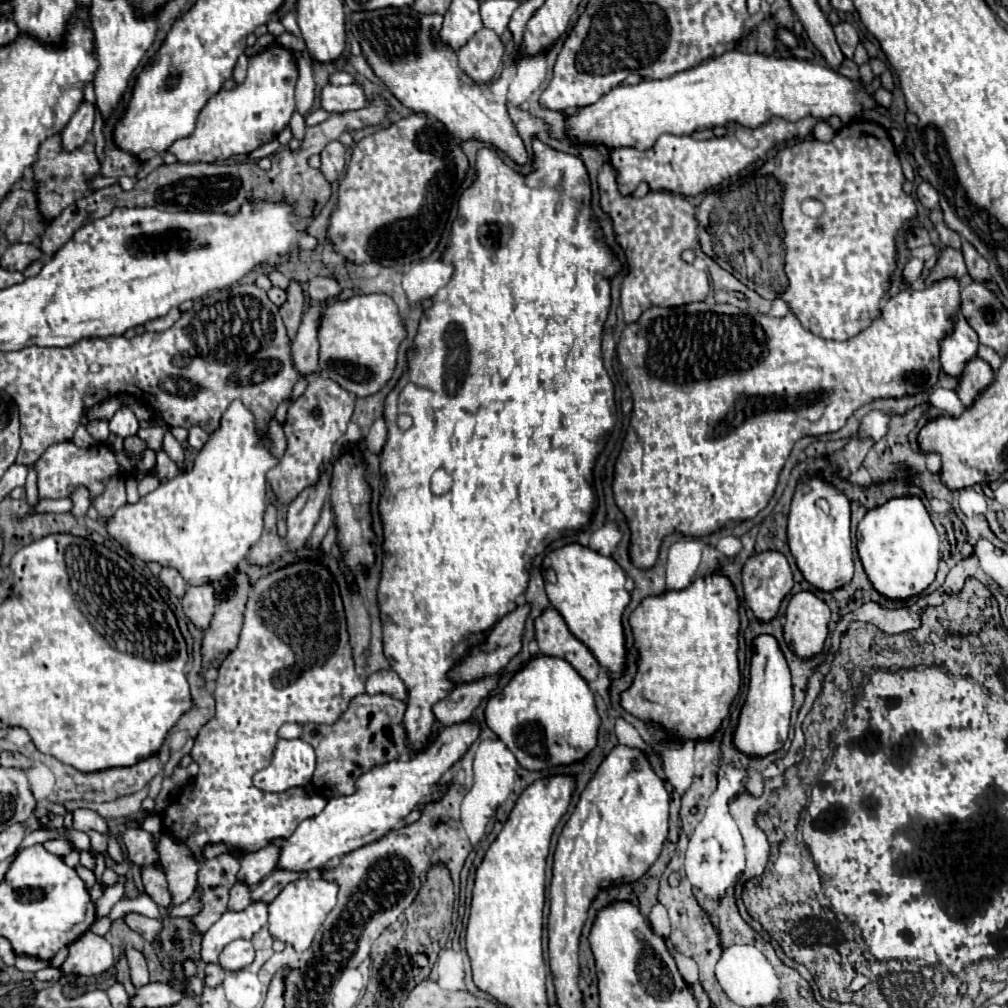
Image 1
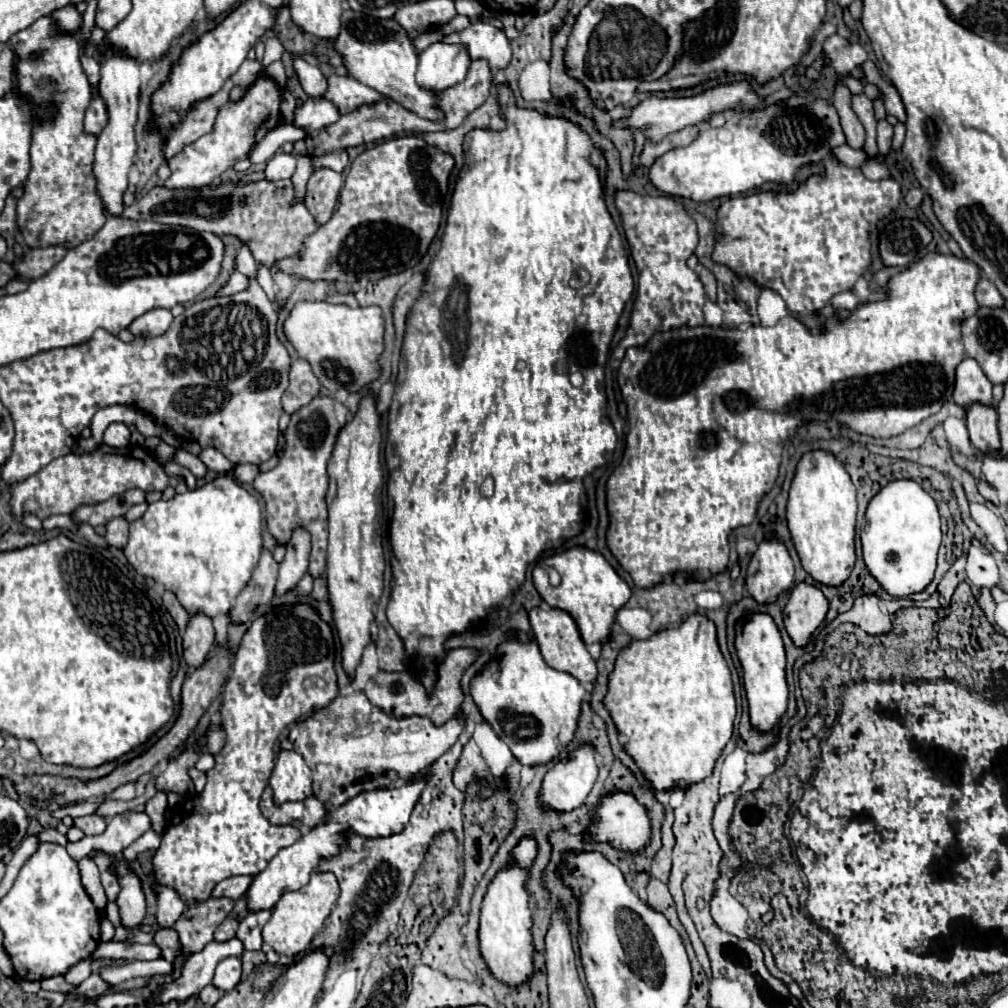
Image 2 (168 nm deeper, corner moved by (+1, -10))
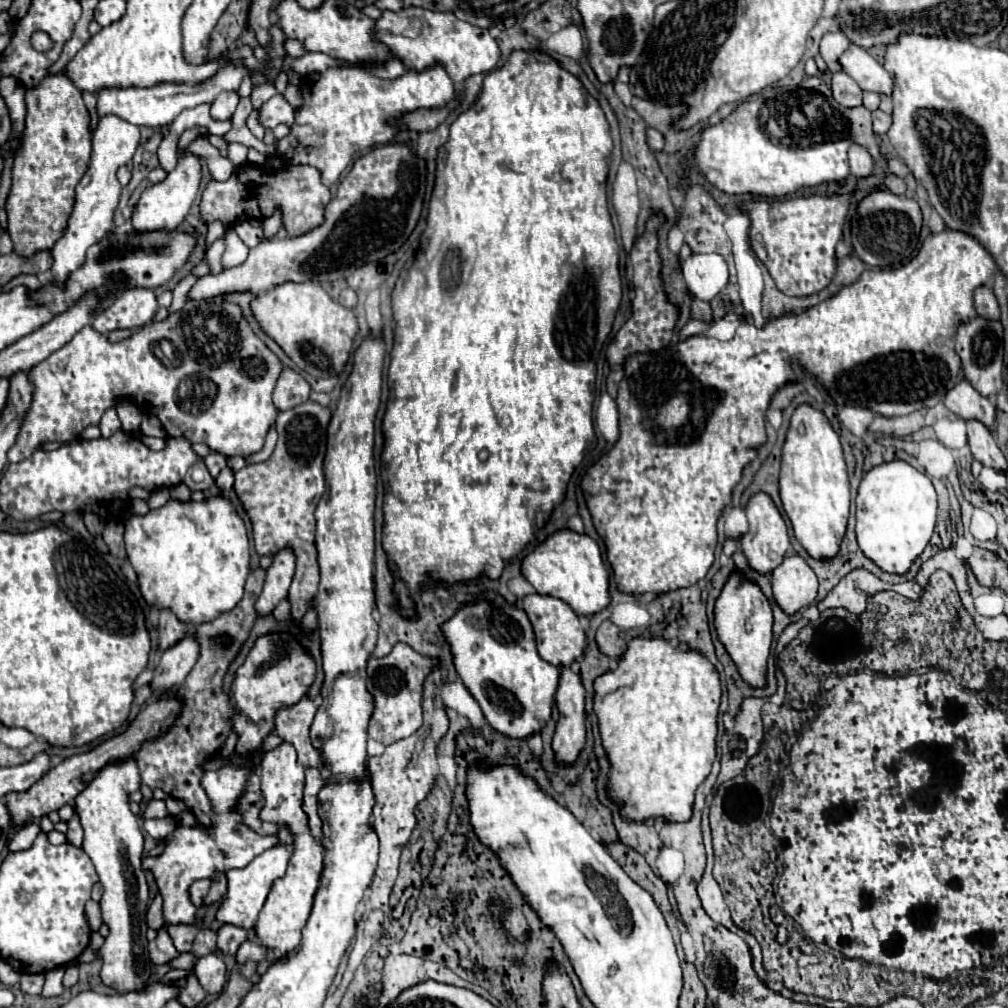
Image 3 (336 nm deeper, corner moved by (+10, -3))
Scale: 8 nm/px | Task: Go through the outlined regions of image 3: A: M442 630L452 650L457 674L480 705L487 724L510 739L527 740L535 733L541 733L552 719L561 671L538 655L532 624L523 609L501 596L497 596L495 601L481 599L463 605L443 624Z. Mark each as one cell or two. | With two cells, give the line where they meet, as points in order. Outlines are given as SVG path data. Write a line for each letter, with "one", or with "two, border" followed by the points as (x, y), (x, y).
A: one

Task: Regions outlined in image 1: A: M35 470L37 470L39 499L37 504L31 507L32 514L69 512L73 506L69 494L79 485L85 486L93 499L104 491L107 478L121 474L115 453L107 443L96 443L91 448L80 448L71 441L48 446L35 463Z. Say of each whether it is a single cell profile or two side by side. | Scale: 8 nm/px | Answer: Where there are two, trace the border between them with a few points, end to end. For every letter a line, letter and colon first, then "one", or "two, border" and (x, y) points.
A: two, border (68, 497), (53, 498), (39, 499)

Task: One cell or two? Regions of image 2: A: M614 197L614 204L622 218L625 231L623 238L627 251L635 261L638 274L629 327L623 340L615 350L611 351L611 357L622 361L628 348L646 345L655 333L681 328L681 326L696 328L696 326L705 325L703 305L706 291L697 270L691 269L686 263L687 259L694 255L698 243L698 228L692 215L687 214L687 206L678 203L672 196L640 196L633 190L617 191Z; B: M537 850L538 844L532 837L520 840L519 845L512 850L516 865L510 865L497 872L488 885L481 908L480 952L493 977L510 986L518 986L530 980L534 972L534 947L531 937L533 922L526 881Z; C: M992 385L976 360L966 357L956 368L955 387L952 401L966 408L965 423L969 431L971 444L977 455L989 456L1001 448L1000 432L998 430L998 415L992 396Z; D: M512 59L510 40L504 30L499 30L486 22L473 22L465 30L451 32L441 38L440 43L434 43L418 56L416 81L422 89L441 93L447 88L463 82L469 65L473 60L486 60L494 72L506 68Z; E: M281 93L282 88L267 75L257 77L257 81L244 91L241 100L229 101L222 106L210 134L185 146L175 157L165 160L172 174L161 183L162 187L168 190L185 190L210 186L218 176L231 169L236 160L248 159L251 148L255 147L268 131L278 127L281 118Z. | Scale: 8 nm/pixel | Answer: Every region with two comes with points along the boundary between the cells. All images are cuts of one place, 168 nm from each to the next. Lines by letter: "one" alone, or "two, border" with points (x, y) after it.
A: one
B: one
C: two, border (994, 406), (973, 403), (966, 408)
D: two, border (440, 43), (460, 43), (472, 60)
E: one

